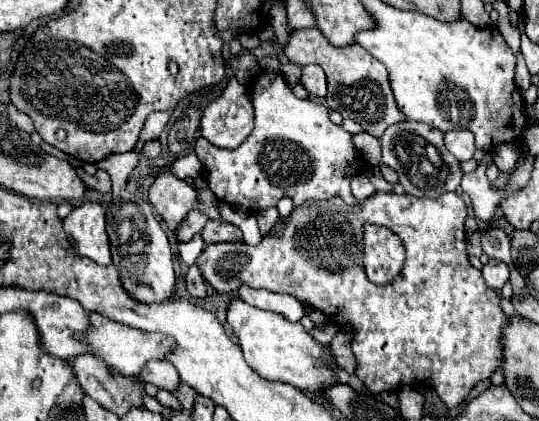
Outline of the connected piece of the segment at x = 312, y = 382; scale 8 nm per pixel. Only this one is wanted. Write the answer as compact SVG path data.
M234 299L228 305L228 323L238 337L244 359L256 369L256 373L262 373L262 377L290 383L308 393L318 393L320 389L324 391L338 383L338 377L330 367L330 363L336 361L330 347L318 343L300 323L284 321L278 313L256 309L240 299Z

